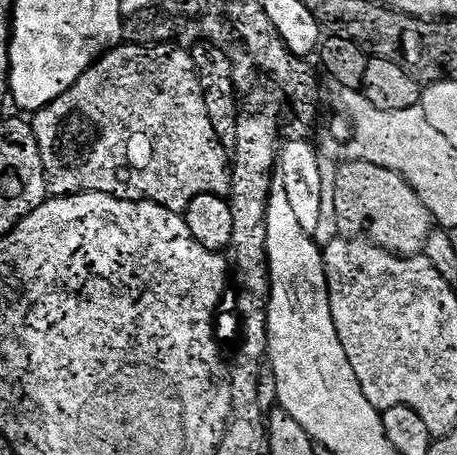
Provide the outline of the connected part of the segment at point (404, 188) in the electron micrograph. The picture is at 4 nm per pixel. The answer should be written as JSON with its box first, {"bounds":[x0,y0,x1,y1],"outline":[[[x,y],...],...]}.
{"bounds":[335,162,435,256],"outline":[[[343,162],[338,165],[335,216],[339,220],[339,235],[364,238],[402,256],[420,255],[427,244],[427,236],[435,228],[429,210],[403,175],[367,162]]]}

